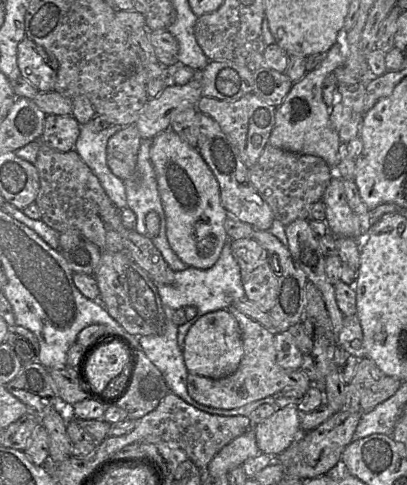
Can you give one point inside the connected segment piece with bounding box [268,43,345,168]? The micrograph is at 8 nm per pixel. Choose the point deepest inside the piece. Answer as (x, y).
(302, 125)

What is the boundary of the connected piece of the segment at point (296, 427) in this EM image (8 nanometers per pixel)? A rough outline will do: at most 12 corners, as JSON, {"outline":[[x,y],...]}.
{"outline":[[295,406],[254,426],[264,454],[278,455],[301,434]]}

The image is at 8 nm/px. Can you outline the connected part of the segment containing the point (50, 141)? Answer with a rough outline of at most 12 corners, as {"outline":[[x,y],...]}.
{"outline":[[47,115],[40,141],[73,150],[81,125],[73,115]]}

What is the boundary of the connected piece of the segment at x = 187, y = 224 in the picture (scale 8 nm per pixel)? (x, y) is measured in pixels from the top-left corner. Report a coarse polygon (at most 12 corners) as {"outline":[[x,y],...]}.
{"outline":[[171,128],[150,159],[172,250],[211,268],[228,213],[199,150]]}

